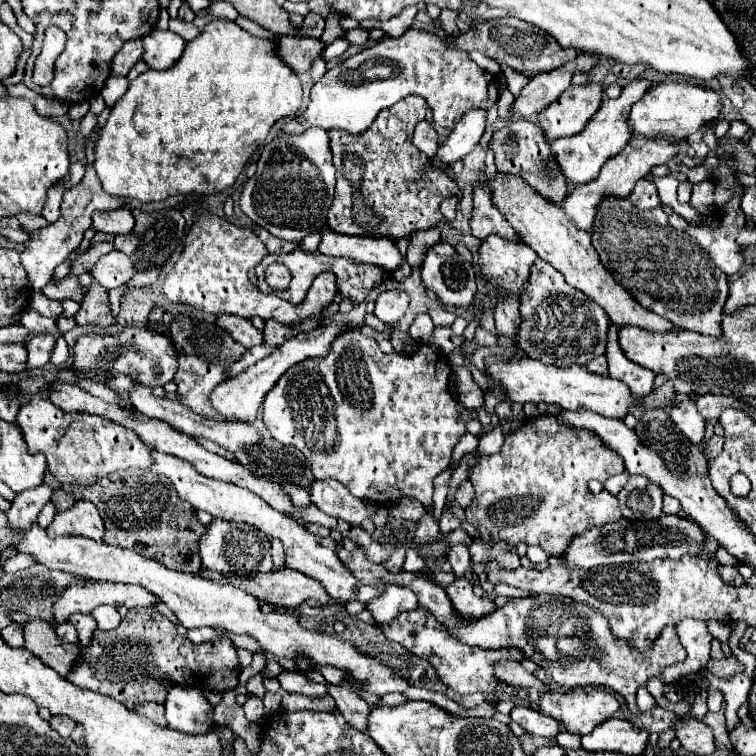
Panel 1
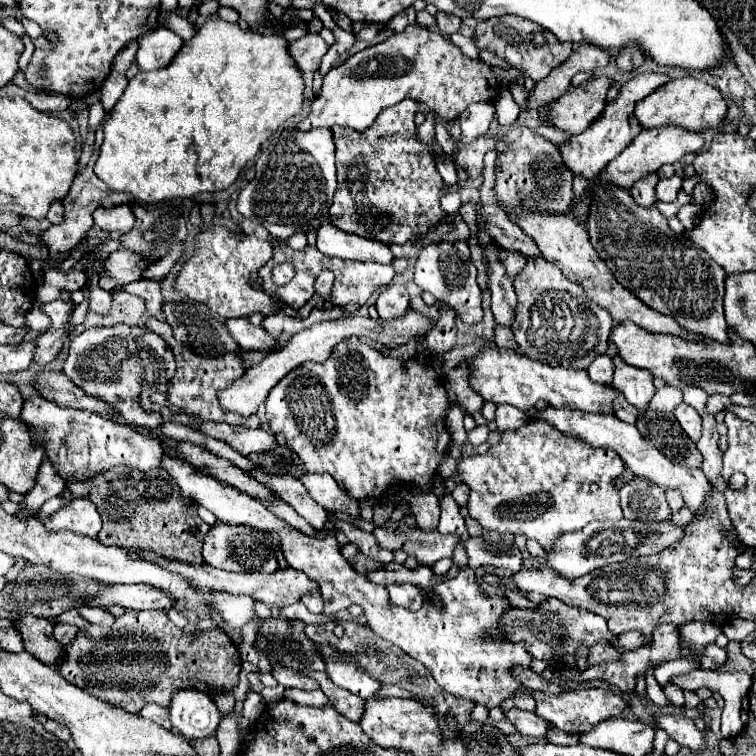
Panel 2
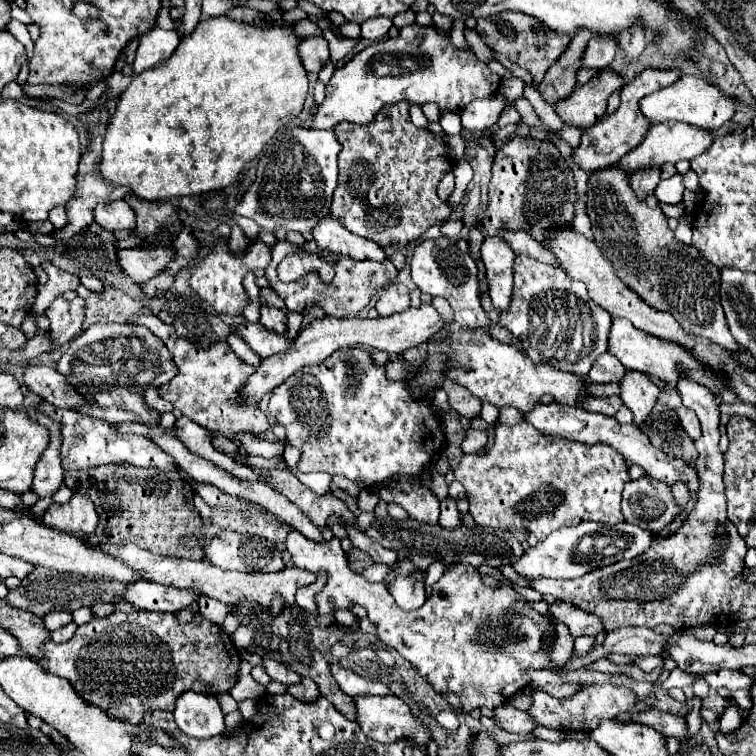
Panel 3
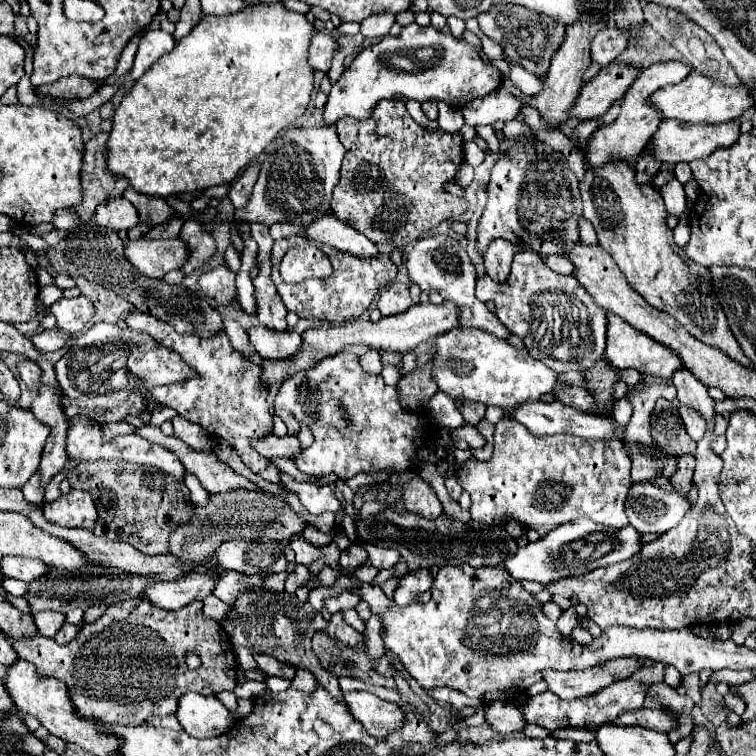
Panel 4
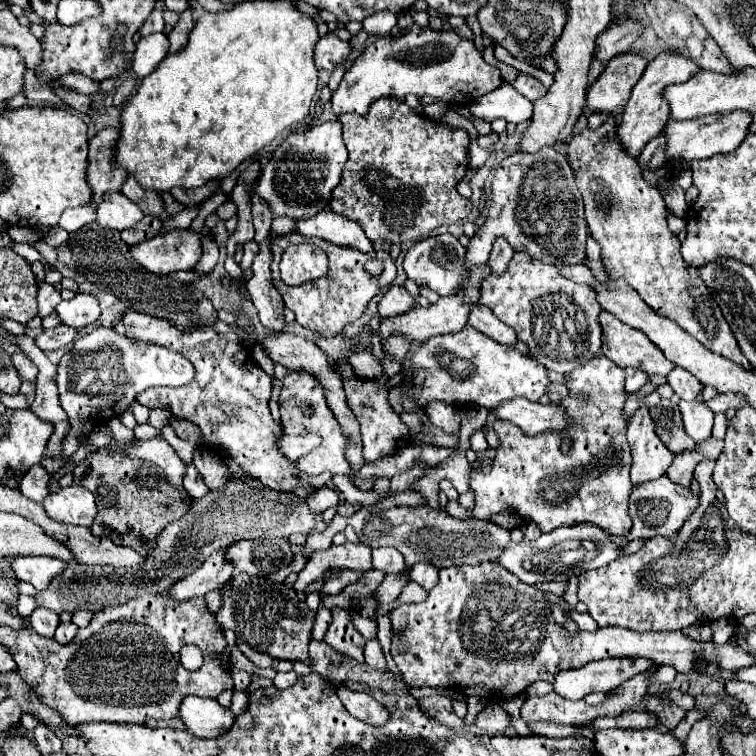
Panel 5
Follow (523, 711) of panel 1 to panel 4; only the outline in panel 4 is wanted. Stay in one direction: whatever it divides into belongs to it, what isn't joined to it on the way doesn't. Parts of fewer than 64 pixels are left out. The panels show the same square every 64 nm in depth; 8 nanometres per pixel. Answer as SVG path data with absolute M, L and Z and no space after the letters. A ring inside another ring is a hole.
M508 702L508 704L490 704L486 708L486 720L500 734L516 734L516 732L522 732L524 726L526 726L524 714L512 702Z

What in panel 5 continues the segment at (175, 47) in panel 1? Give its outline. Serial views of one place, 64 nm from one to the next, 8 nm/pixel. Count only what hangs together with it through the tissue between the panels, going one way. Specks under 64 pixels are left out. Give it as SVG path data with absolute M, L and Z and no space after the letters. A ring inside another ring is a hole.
M164 32L142 36L140 42L136 44L136 52L132 60L134 74L138 78L146 78L158 66L158 62L168 54L168 50L170 50L170 40Z

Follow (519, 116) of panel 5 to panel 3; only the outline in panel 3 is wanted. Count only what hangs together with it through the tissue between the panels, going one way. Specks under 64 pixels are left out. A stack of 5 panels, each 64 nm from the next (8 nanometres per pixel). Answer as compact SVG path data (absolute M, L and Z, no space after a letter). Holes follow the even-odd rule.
M496 94L490 100L474 100L460 112L460 118L464 118L466 130L482 132L498 122L502 110L504 110L504 98L502 94Z

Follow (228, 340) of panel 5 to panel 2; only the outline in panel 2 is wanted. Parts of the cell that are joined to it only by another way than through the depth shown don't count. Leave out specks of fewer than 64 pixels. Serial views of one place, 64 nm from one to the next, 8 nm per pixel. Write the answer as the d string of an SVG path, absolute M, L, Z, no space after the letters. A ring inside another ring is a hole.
M150 318L146 322L146 326L156 332L158 336L166 338L166 342L170 344L174 356L176 356L176 362L178 362L178 368L176 368L176 374L174 378L170 380L172 382L172 388L168 390L168 402L180 410L184 410L186 414L192 414L192 416L198 416L202 420L216 420L216 422L228 422L228 424L244 424L248 428L258 428L260 426L260 420L258 416L254 414L252 418L244 418L240 414L228 414L228 412L222 412L220 406L218 406L218 400L216 400L216 390L220 388L226 388L228 384L232 384L236 378L240 378L244 374L244 364L242 364L242 358L240 354L226 354L226 356L220 356L220 358L212 358L212 360L206 360L202 356L196 356L194 352L190 352L188 348L184 348L180 342L174 340L172 336L172 328L164 322L164 320L156 320L156 318Z

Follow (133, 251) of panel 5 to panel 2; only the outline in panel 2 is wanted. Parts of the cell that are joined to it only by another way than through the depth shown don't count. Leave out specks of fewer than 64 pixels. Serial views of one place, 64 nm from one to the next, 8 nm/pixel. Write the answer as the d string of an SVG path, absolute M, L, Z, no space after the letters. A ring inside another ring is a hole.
M116 250L102 262L99 286L110 292L134 280L140 280L146 266L148 266L148 260L136 256L134 252Z

